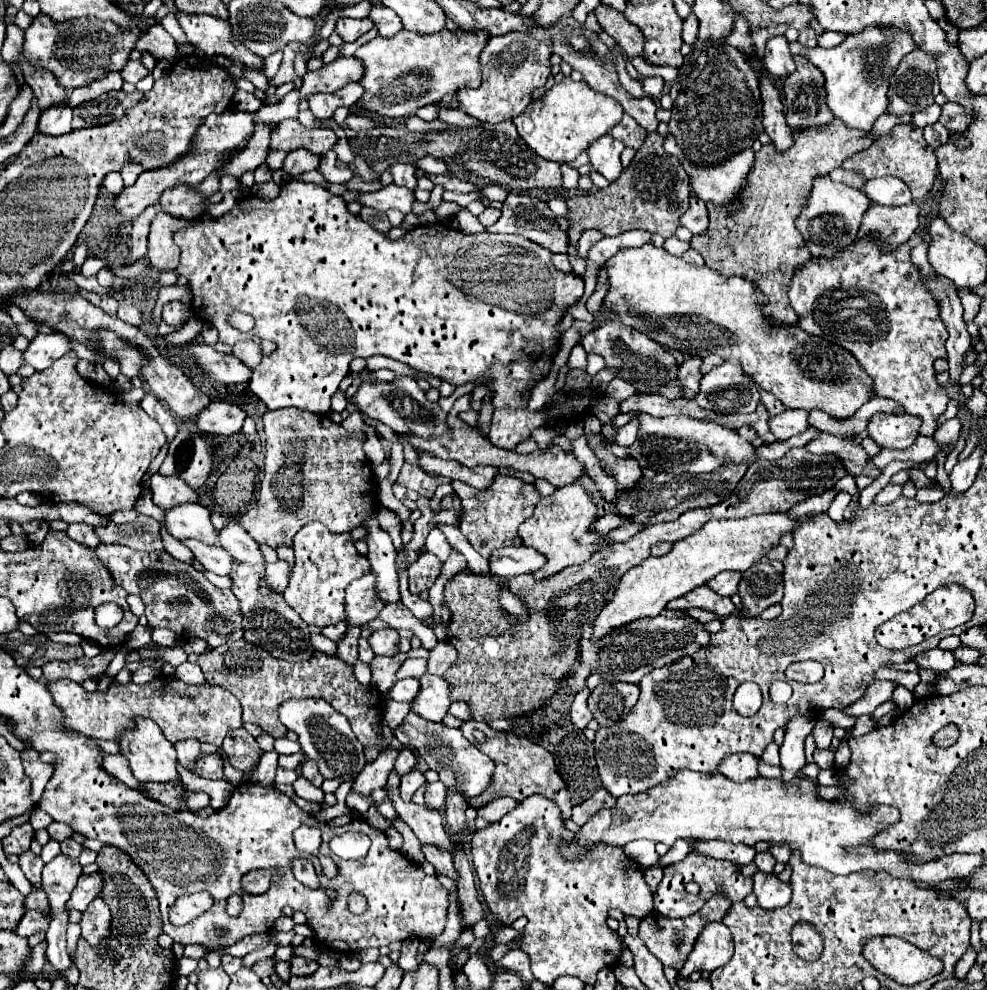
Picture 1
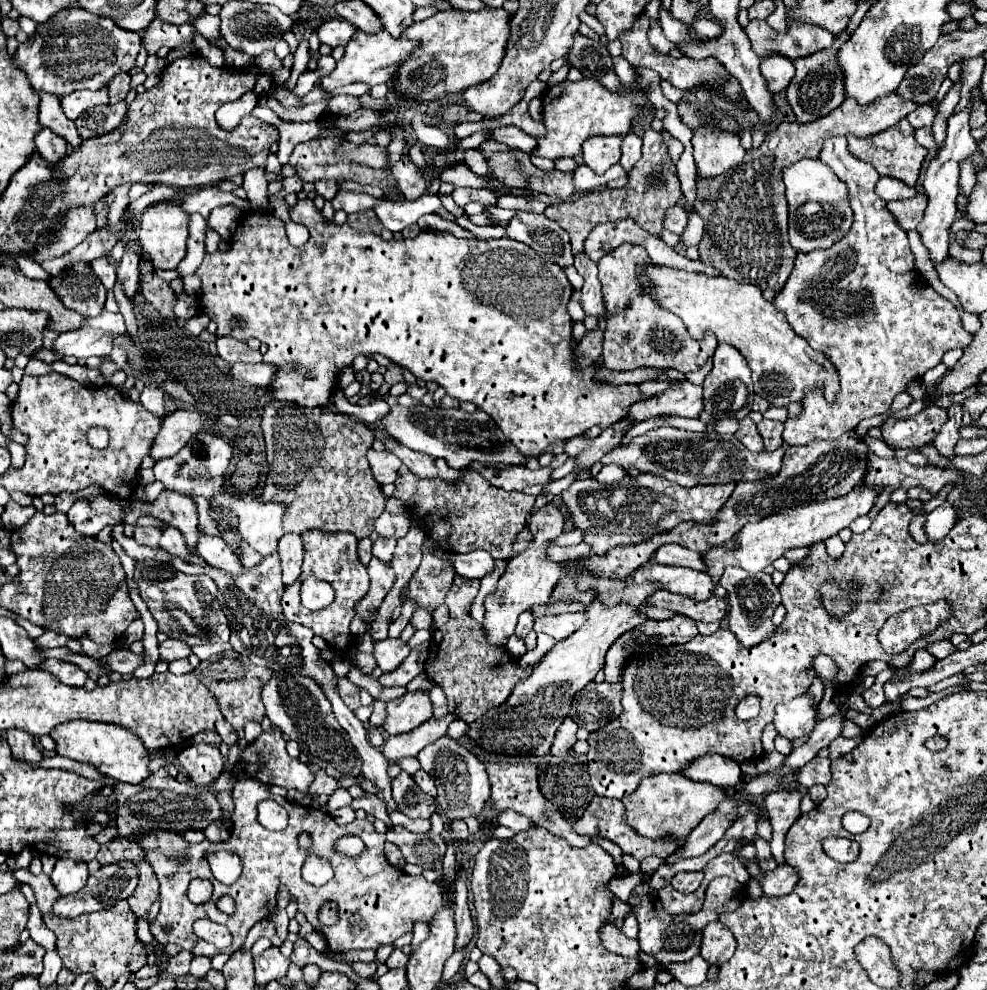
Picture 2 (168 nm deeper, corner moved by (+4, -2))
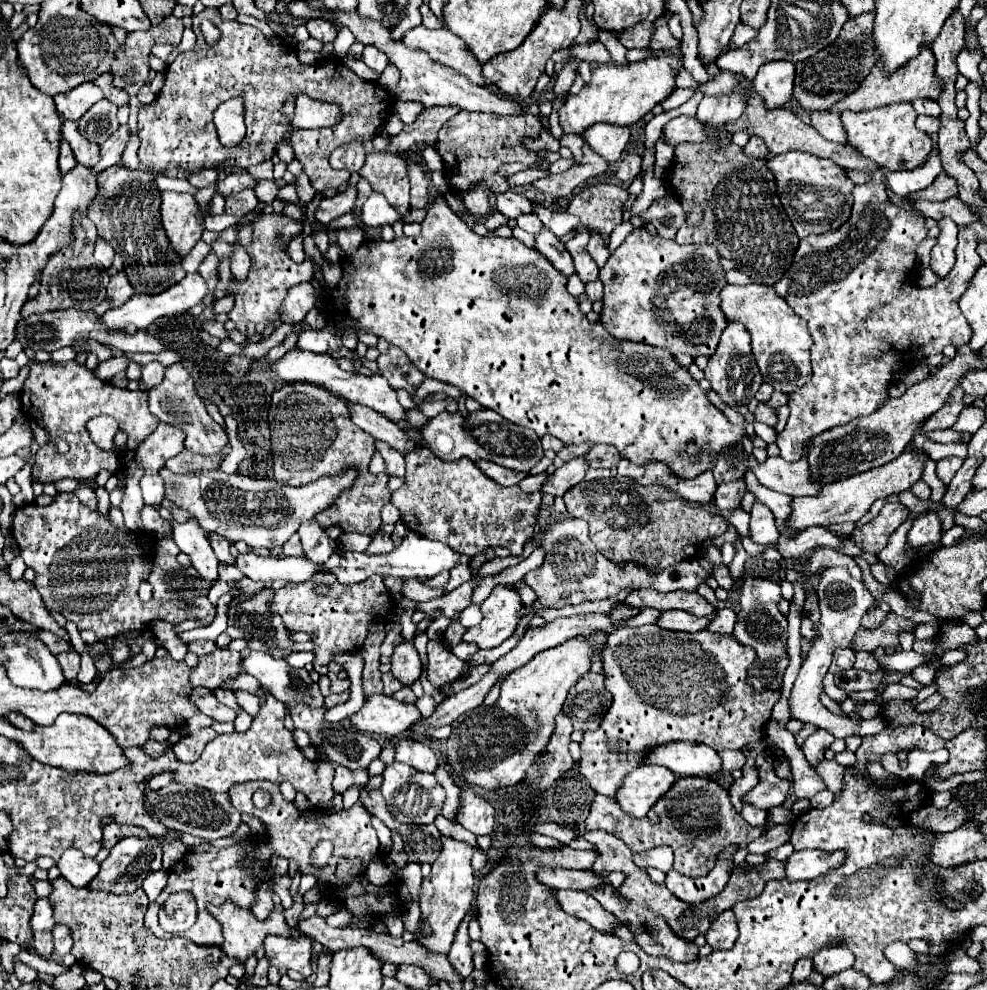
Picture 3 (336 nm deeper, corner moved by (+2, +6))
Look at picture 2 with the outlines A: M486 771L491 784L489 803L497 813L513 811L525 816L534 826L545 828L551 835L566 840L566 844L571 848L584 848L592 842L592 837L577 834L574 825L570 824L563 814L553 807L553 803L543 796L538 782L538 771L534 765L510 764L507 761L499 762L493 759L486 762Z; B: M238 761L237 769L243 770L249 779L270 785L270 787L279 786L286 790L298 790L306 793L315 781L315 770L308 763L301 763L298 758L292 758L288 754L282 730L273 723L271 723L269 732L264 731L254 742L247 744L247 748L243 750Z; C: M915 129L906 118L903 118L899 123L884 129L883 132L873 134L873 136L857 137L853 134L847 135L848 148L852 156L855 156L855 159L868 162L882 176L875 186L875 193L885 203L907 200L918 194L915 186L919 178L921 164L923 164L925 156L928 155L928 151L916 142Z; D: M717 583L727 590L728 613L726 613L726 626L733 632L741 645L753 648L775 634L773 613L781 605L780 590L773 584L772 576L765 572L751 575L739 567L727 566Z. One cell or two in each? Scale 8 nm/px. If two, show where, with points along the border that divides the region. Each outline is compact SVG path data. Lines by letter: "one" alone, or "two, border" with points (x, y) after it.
A: one
B: one
C: two, border (882, 177), (894, 177), (914, 187)
D: one

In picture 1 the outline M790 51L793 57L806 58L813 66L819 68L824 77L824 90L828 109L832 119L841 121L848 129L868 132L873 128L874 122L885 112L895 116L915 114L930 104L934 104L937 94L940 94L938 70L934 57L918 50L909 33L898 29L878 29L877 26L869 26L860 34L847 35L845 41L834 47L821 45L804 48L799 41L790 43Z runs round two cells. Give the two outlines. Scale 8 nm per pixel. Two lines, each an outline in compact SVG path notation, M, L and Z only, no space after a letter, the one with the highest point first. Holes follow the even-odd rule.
M869 26L860 34L847 35L845 41L834 47L821 45L804 48L799 41L790 43L793 57L806 58L819 68L824 77L824 90L832 119L841 121L848 129L868 132L874 122L887 112L889 77L895 73L904 54L916 49L909 33L898 29L878 29Z
M913 49L912 52L904 54L899 65L895 68L895 73L889 77L887 112L898 117L905 114L915 114L930 104L934 104L937 94L940 94L940 84L934 57L924 53L924 50Z

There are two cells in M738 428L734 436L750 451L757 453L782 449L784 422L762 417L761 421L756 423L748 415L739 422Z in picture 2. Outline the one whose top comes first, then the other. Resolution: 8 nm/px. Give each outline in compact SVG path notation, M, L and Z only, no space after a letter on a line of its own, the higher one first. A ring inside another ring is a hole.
M748 415L739 422L739 429L734 433L741 443L753 452L764 451L763 439L760 439L760 434L757 432L756 422Z
M762 417L761 421L756 423L756 428L760 434L760 439L763 439L764 451L773 452L782 449L784 422Z

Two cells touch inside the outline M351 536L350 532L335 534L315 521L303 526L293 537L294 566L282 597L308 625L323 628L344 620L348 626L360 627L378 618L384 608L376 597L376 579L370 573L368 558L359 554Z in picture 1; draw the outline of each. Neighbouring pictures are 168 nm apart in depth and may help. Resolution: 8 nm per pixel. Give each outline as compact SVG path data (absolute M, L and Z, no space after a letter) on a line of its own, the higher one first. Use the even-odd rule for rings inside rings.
M319 521L311 522L303 526L299 532L295 533L292 541L292 549L294 549L294 566L292 566L289 584L283 592L282 597L290 608L293 608L303 621L308 625L314 624L319 628L327 627L327 625L335 625L344 620L344 598L345 590L351 582L370 574L370 565L367 556L359 554L354 544L354 538L350 532L342 532L335 534L328 530Z
M372 573L351 582L345 590L344 621L348 626L361 626L374 618L384 608L383 602L376 597L376 579Z

